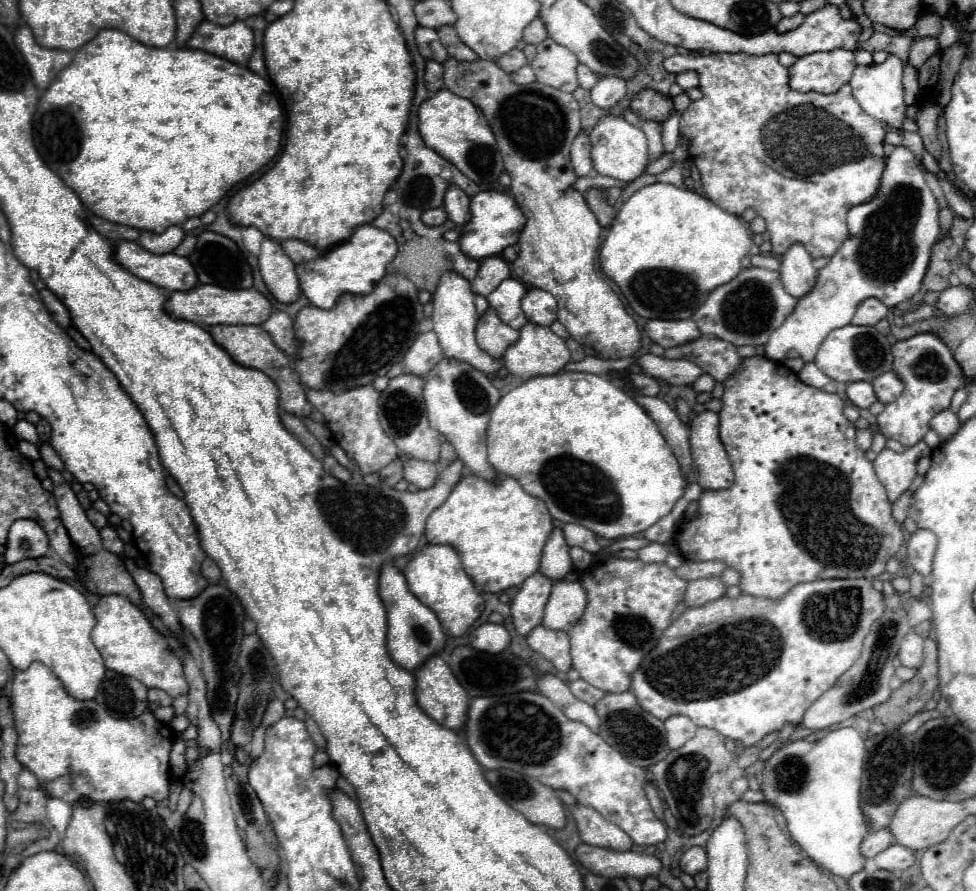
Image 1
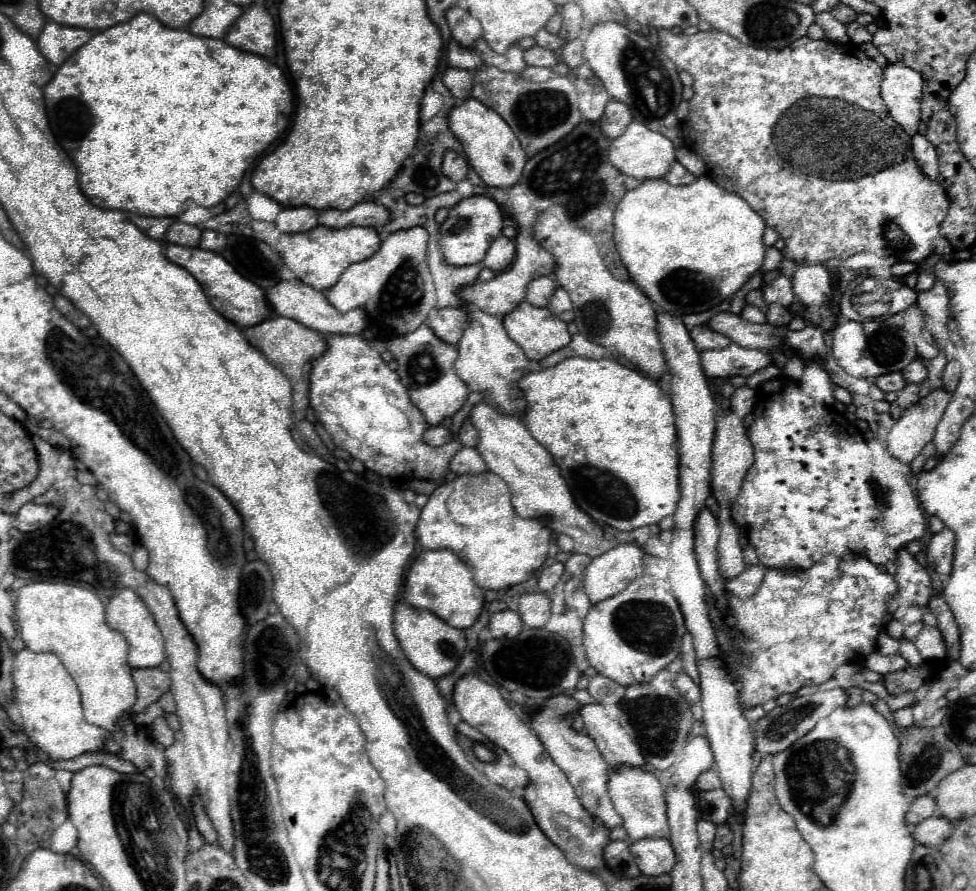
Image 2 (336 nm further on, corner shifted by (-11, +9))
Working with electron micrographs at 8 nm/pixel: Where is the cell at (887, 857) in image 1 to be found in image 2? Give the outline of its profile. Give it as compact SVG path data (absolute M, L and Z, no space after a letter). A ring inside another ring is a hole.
M927 818L911 828L913 838L923 846L939 846L953 830L953 824L945 818Z

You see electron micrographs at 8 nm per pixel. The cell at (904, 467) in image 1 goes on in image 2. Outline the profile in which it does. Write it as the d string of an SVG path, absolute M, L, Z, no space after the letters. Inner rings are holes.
M933 390L929 396L913 404L889 430L887 448L903 464L909 464L933 440L935 428L949 404L945 390Z

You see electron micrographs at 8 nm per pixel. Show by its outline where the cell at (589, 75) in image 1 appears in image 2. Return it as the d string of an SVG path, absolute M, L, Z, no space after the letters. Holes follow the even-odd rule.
M571 40L561 48L561 60L569 64L573 70L583 64L583 44L581 40Z

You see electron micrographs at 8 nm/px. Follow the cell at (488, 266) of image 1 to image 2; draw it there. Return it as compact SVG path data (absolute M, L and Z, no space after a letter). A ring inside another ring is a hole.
M499 236L491 244L491 248L487 250L483 266L491 268L493 272L501 272L501 270L505 270L505 268L511 266L513 258L515 258L515 242L509 240L509 238L505 238L505 236Z

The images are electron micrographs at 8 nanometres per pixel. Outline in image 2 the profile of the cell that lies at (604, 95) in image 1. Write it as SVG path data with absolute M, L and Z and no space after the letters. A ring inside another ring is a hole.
M609 100L607 106L605 106L605 114L603 118L599 120L599 126L601 130L609 136L609 138L617 138L625 128L627 124L633 120L631 116L631 108L625 104L625 102L619 102L619 100Z

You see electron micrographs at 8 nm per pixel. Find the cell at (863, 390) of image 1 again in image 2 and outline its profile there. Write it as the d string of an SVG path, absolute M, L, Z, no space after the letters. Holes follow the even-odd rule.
M891 372L891 374L883 374L883 376L877 376L873 380L873 384L877 388L881 388L883 392L899 392L905 388L905 380L899 372Z

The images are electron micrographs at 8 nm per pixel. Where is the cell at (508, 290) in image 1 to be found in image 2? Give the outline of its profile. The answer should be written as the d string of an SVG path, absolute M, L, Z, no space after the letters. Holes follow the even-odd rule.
M539 276L539 278L533 278L527 286L527 296L525 300L531 304L531 306L537 306L537 308L543 308L547 306L551 294L555 292L557 284L553 278L549 276Z

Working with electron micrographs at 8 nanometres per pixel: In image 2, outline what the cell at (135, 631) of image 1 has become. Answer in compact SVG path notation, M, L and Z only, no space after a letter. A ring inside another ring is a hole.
M123 588L119 594L115 594L109 600L109 604L107 604L107 624L127 638L127 644L129 644L127 664L131 668L155 668L165 660L163 636L159 634L159 628L155 626L151 612L143 604L143 600L135 594L135 590Z

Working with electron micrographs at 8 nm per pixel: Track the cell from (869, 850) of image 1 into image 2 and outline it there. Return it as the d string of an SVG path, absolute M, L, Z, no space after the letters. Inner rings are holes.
M923 796L923 798L917 798L917 800L909 806L909 810L907 810L907 814L905 814L905 822L907 822L909 826L915 826L915 824L919 824L921 820L931 818L931 816L935 816L935 814L937 814L937 810L935 810L935 800L933 800L931 796Z

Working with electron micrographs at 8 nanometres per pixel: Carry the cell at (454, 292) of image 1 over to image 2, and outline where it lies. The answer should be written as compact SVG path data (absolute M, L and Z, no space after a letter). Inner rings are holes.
M467 308L467 328L457 344L457 352L459 356L455 360L455 372L469 386L469 390L489 396L487 400L497 404L503 414L523 414L525 398L515 382L531 372L531 362L525 358L523 350L507 336L499 316L485 314L479 308Z

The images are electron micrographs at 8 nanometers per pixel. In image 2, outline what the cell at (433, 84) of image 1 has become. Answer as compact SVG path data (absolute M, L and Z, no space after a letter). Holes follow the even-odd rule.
M449 68L443 76L443 84L449 88L449 92L459 98L465 100L471 96L471 86L473 86L473 78L471 72L463 70L463 68Z

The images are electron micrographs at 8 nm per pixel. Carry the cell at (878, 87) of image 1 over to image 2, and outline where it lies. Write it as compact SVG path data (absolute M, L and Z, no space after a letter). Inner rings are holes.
M903 62L887 64L883 68L881 98L895 118L895 122L909 134L917 134L919 126L919 100L921 100L923 78L919 72L907 68Z

